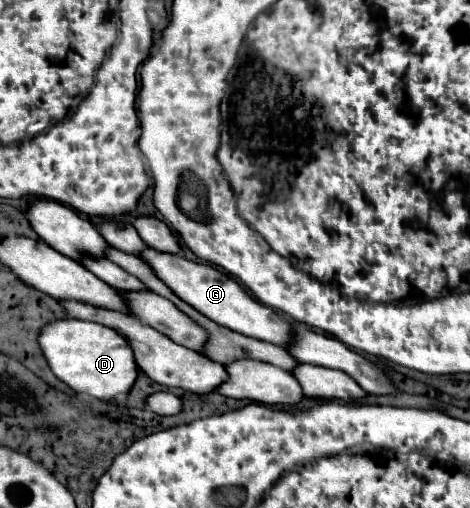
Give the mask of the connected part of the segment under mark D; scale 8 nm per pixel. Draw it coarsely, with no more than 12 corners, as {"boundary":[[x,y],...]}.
{"boundary":[[54,321],[38,341],[56,377],[110,401],[138,365],[114,329]]}

